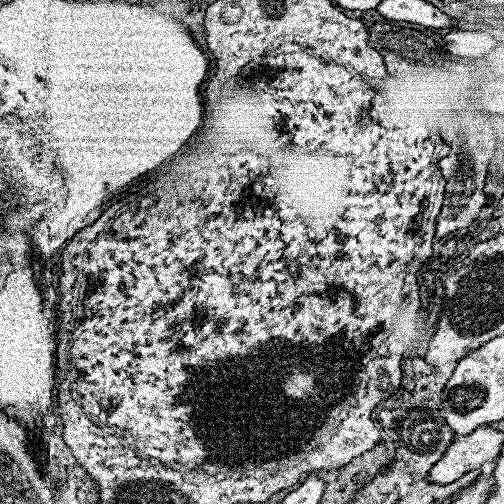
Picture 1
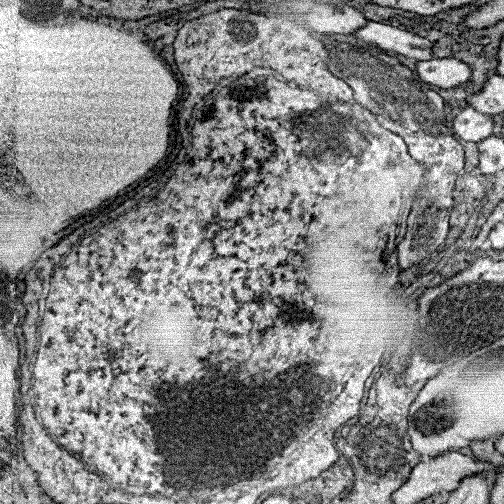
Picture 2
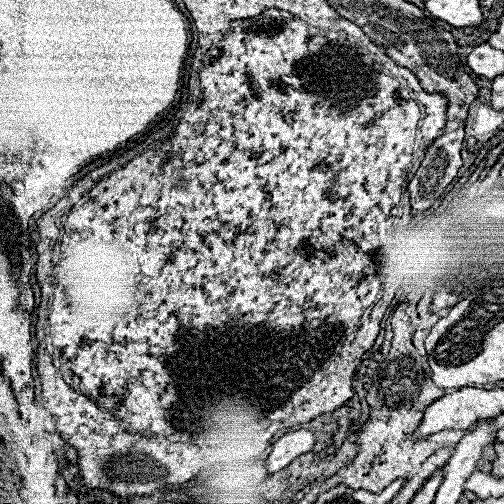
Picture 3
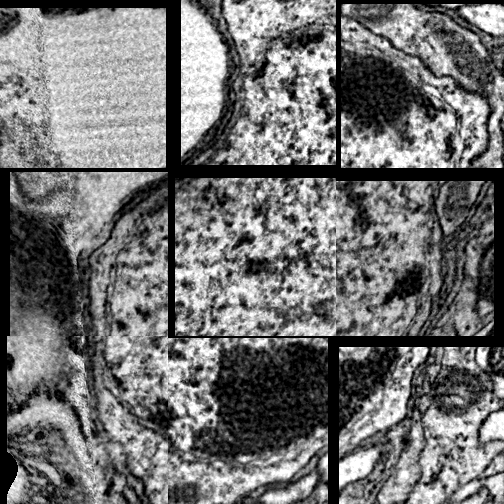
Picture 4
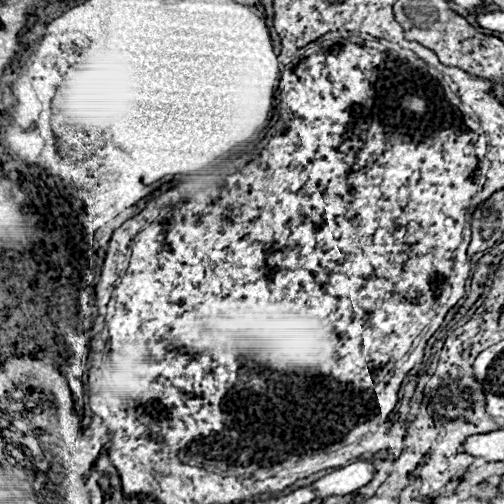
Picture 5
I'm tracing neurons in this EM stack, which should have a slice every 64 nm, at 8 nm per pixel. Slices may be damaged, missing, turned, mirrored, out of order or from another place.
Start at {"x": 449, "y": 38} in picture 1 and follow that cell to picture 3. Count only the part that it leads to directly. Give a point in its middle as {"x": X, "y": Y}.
{"x": 461, "y": 11}

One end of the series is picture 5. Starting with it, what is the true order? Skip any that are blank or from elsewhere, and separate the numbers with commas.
5, 4, 3, 2, 1

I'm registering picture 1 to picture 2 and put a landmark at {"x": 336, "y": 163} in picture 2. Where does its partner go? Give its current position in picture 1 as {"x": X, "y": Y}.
{"x": 370, "y": 139}

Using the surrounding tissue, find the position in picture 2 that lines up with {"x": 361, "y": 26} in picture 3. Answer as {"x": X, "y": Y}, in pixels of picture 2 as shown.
{"x": 354, "y": 88}

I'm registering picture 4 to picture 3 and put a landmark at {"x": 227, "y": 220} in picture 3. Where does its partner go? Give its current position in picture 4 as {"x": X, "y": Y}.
{"x": 273, "y": 248}

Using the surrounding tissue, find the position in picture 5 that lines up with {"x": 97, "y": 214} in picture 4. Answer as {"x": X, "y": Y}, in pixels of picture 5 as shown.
{"x": 121, "y": 196}

